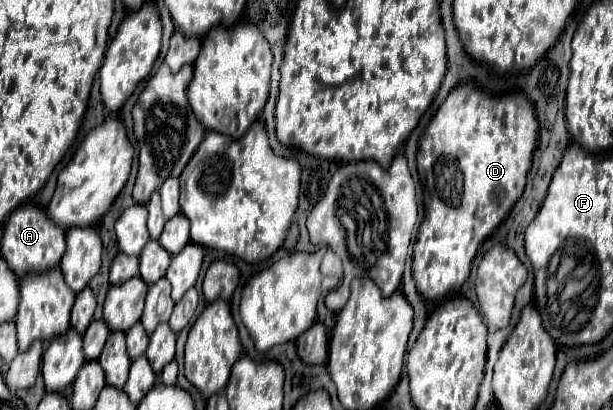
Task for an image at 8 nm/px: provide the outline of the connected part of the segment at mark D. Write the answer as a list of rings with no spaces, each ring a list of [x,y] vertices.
[[[462,83],[440,105],[418,145],[418,175],[424,187],[426,213],[414,243],[412,275],[424,301],[438,303],[458,291],[468,279],[478,247],[506,219],[526,187],[536,141],[538,119],[534,107],[530,107],[530,101],[522,93],[492,97],[472,83]]]

